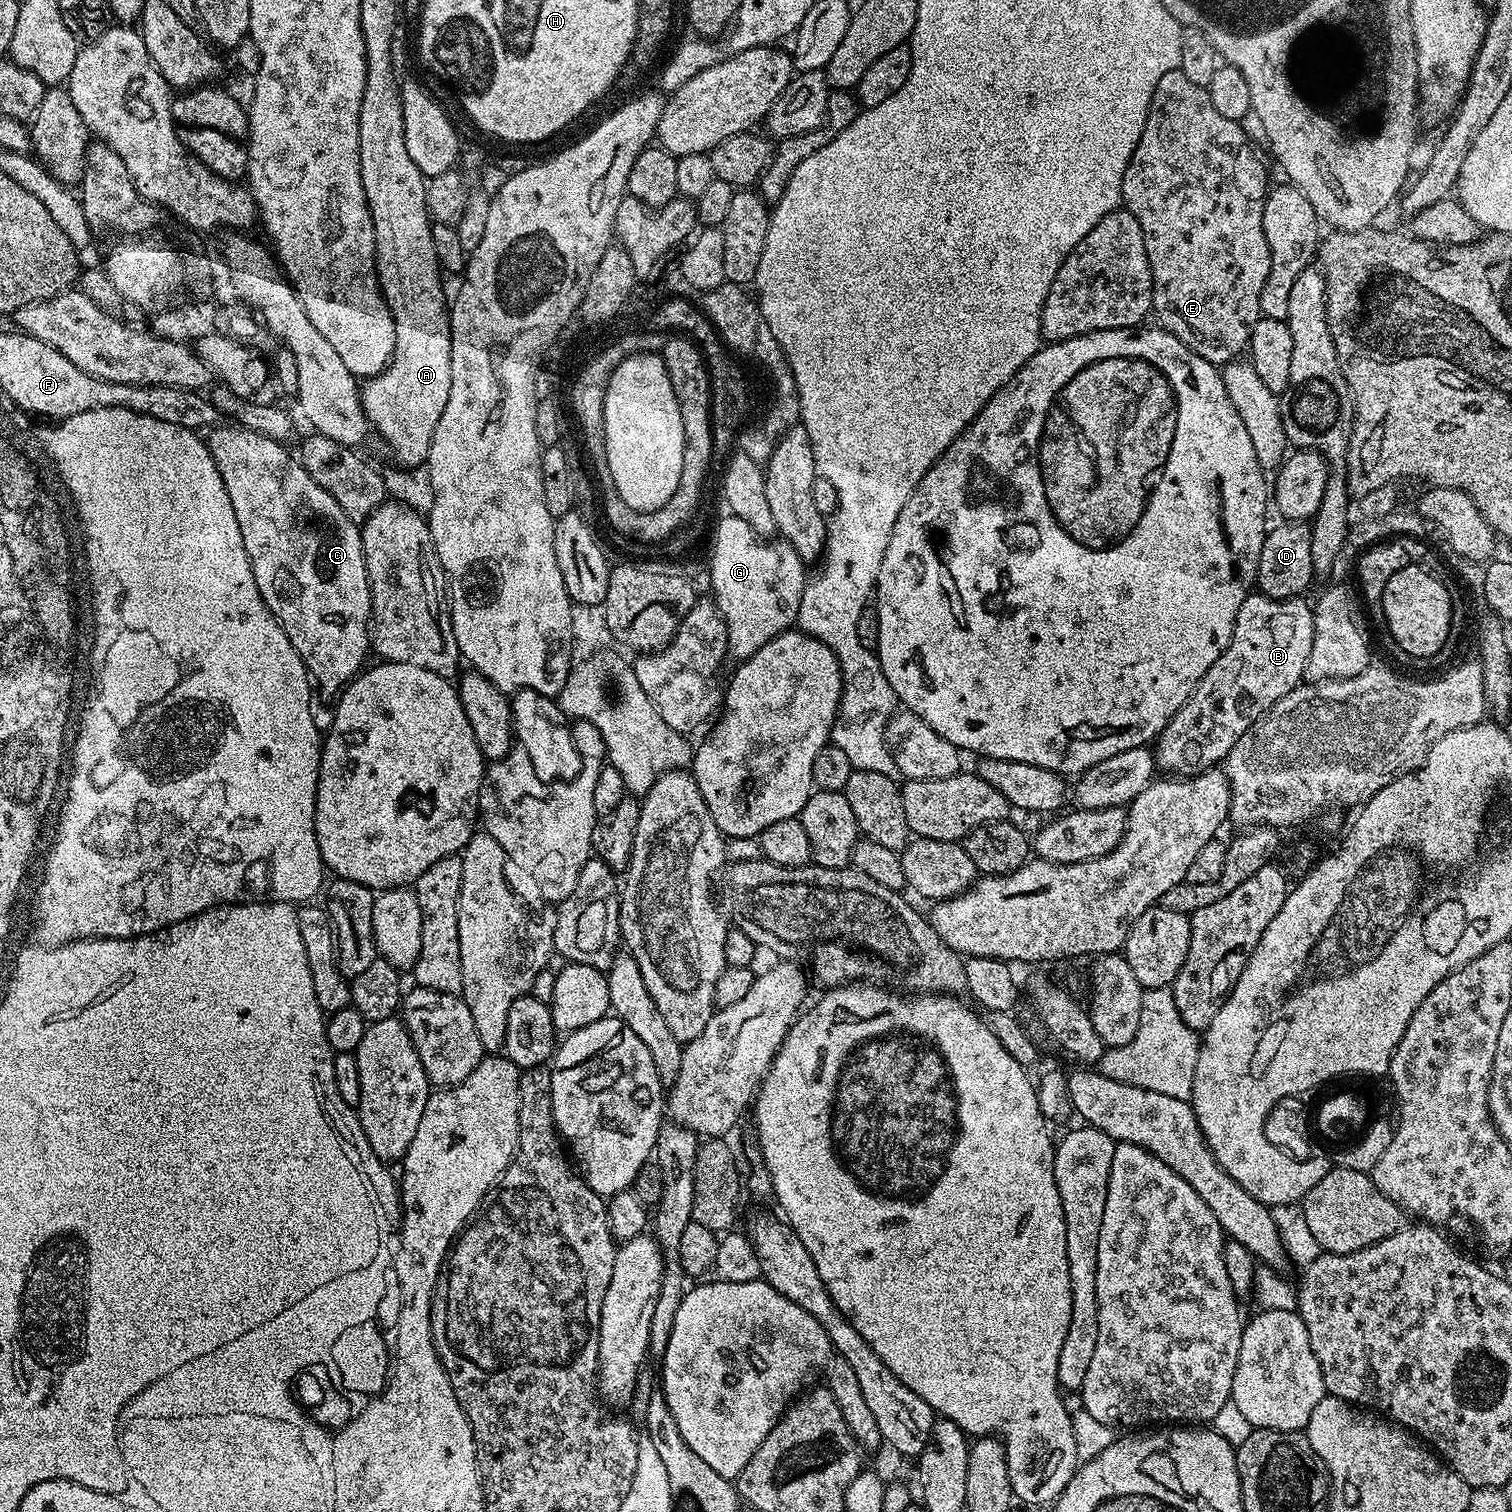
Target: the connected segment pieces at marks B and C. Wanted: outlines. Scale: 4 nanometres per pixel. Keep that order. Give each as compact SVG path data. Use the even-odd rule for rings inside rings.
M1249 594L1246 602L1238 610L1238 618L1234 622L1234 634L1226 646L1226 650L1206 670L1202 682L1190 694L1190 698L1174 714L1174 718L1164 727L1154 744L1156 767L1161 773L1171 774L1176 778L1196 776L1207 768L1215 768L1230 754L1234 742L1246 734L1246 730L1261 714L1268 712L1290 690L1304 680L1306 658L1310 658L1310 646L1314 642L1314 622L1312 608L1304 598L1291 600L1275 600L1263 594Z
M217 426L207 433L206 443L208 452L212 456L214 466L218 474L222 474L222 482L226 482L226 494L230 494L230 506L234 506L234 518L238 518L238 530L242 530L242 546L246 546L246 554L250 558L250 566L254 574L254 582L258 582L258 590L266 602L266 606L274 614L274 618L282 626L286 638L294 646L294 650L302 658L302 662L308 667L309 673L317 681L329 680L332 684L347 685L353 676L357 675L365 667L368 652L370 656L370 621L372 618L372 595L370 594L370 582L366 574L366 558L362 550L362 538L357 521L352 520L344 513L342 506L314 478L310 478L308 471L300 465L299 459L287 452L285 445L274 438L266 438L249 428L231 426L224 428Z

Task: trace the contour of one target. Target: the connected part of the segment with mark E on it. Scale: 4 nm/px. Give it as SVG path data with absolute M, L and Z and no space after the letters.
M1180 71L1162 74L1158 86L1154 86L1154 98L1150 98L1150 110L1146 114L1146 126L1142 130L1142 138L1126 166L1126 174L1122 178L1122 204L1134 218L1138 218L1138 226L1142 226L1142 234L1146 242L1146 258L1150 262L1152 275L1152 312L1157 316L1159 327L1174 334L1194 354L1206 358L1206 362L1223 366L1239 357L1240 351L1249 347L1252 338L1252 327L1261 319L1260 299L1262 286L1266 286L1266 274L1270 274L1270 246L1266 242L1266 234L1262 230L1262 210L1264 200L1268 197L1270 187L1269 169L1260 161L1257 149L1249 140L1240 121L1231 120L1221 115L1211 102L1207 88L1198 86L1198 82L1190 82L1186 74Z

